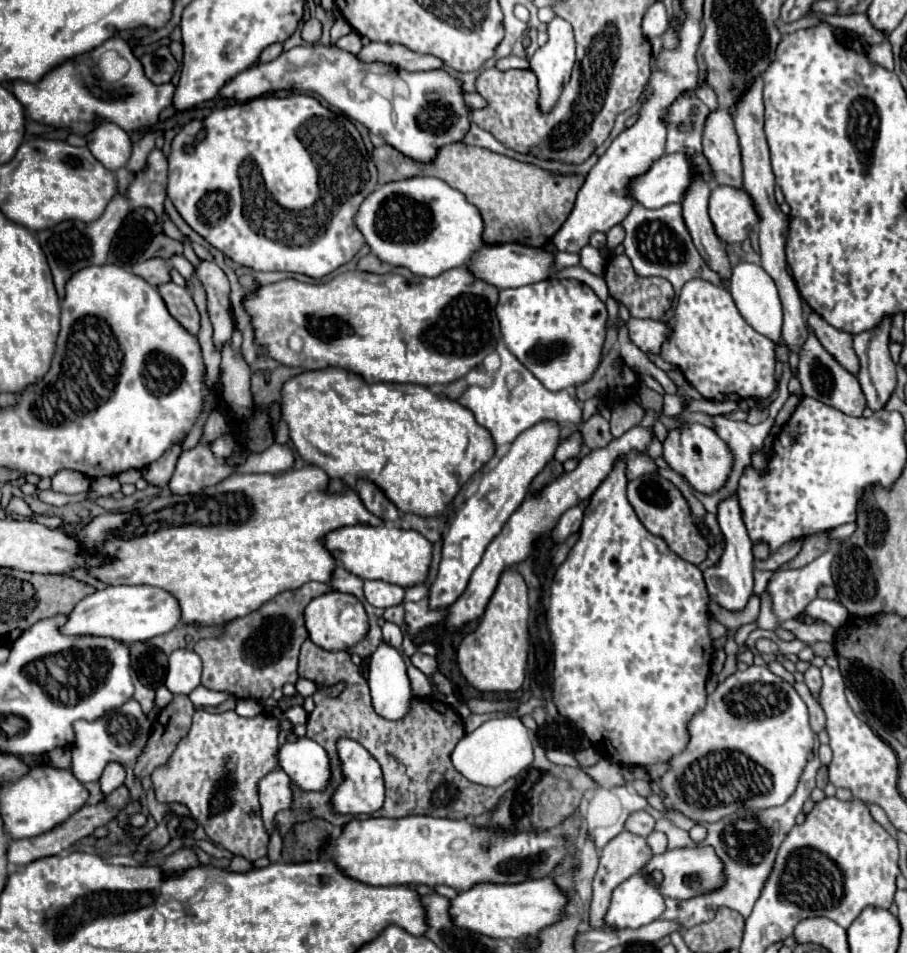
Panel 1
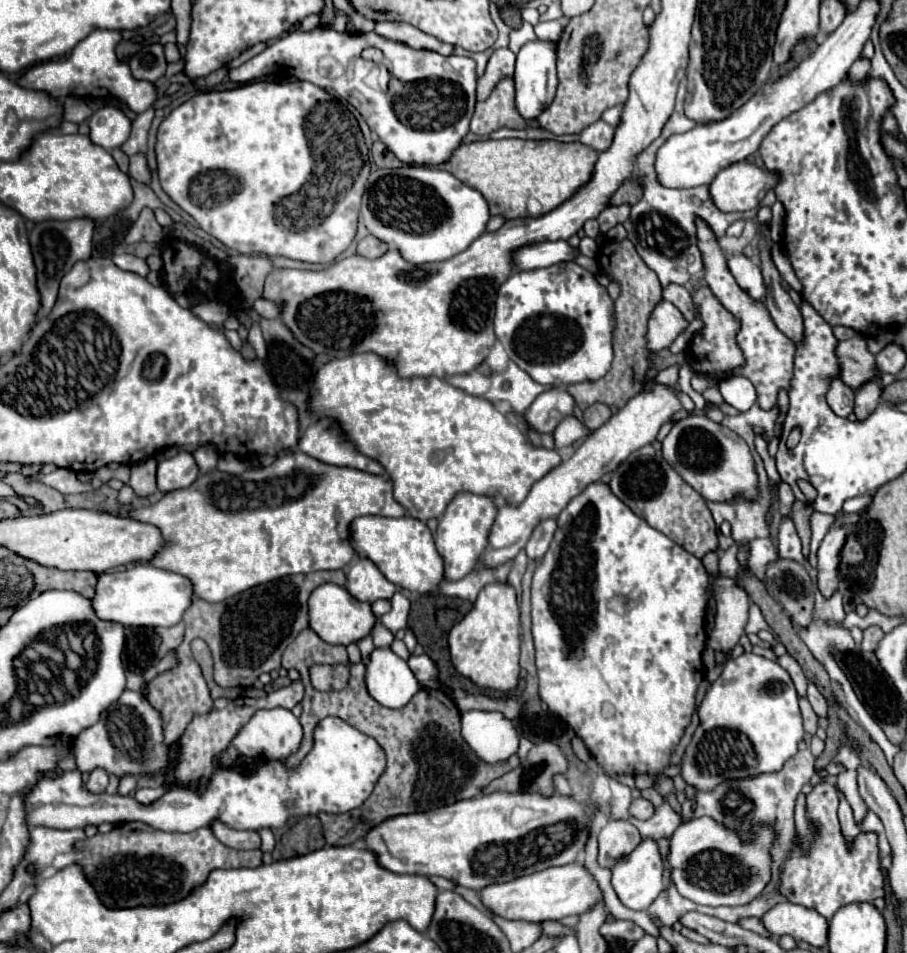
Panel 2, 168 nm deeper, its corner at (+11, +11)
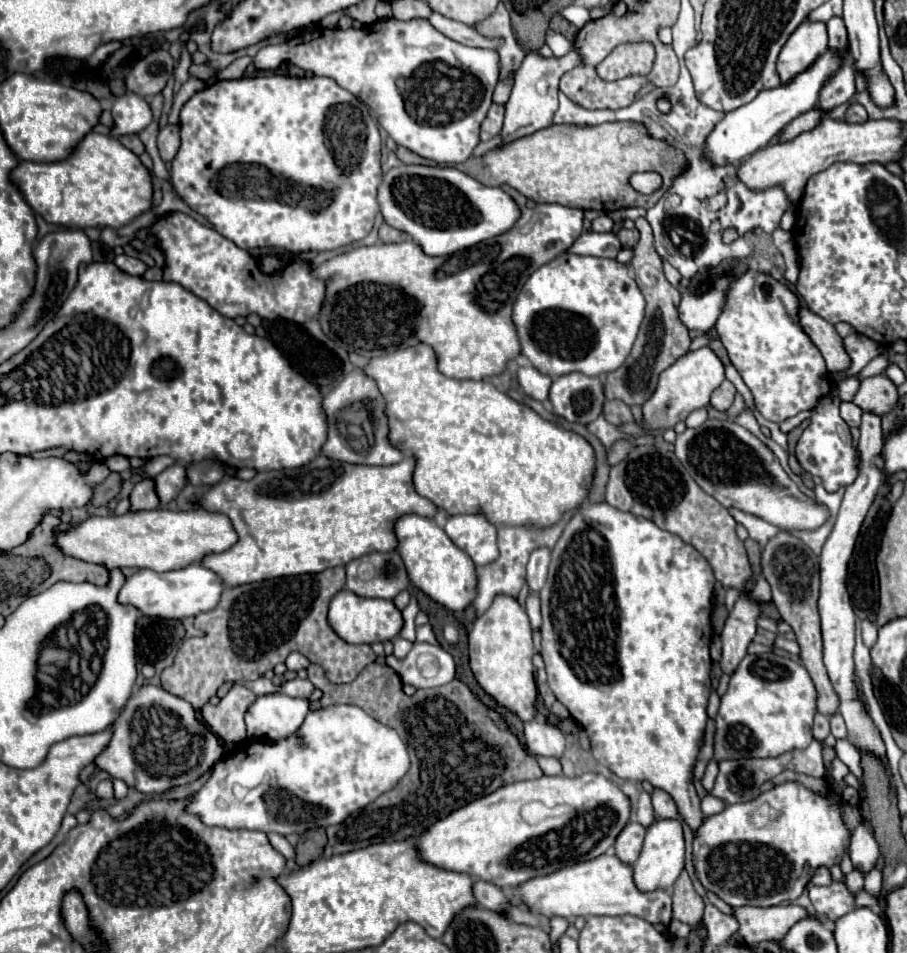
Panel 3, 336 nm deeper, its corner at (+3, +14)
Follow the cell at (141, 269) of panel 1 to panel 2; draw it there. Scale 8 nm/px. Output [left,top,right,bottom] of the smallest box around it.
[112,253,148,277]

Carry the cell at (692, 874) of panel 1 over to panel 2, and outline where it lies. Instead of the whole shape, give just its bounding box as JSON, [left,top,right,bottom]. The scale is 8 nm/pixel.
[670,817,776,905]

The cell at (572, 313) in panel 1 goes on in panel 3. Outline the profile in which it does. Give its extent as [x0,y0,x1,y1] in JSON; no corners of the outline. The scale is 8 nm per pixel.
[512,254,646,378]

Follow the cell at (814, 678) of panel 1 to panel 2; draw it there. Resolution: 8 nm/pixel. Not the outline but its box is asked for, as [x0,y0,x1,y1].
[808,683,828,717]

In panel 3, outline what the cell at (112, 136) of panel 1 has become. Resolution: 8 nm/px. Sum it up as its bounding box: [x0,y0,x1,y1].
[110,92,152,138]

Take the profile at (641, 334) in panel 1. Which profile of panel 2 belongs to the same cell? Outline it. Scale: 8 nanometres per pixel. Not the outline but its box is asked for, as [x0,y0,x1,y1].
[648,301,690,351]

